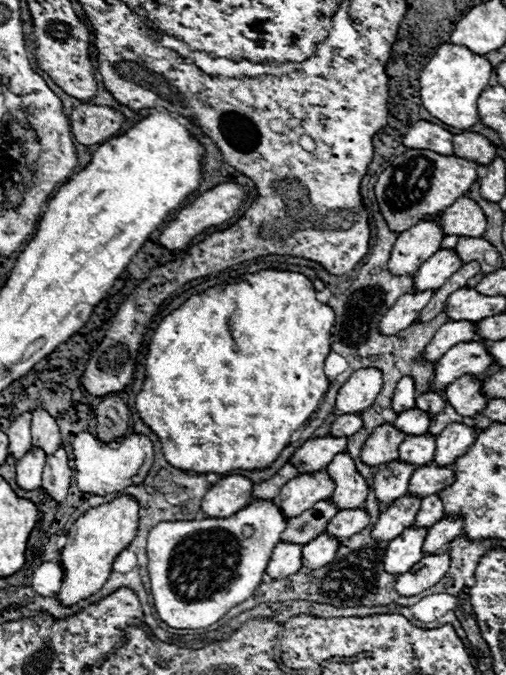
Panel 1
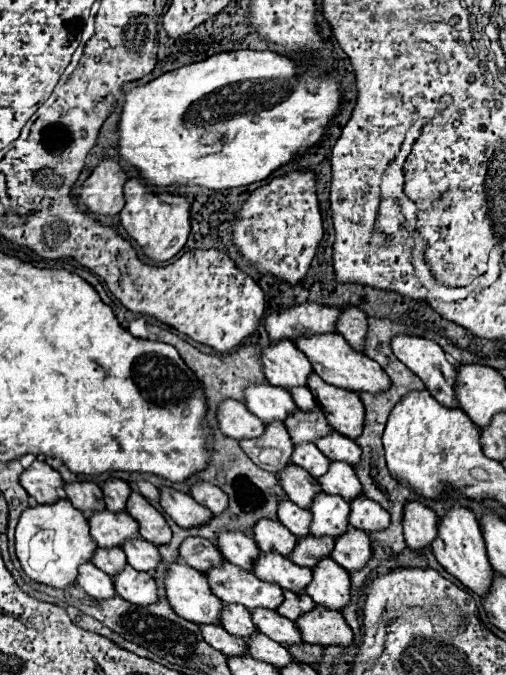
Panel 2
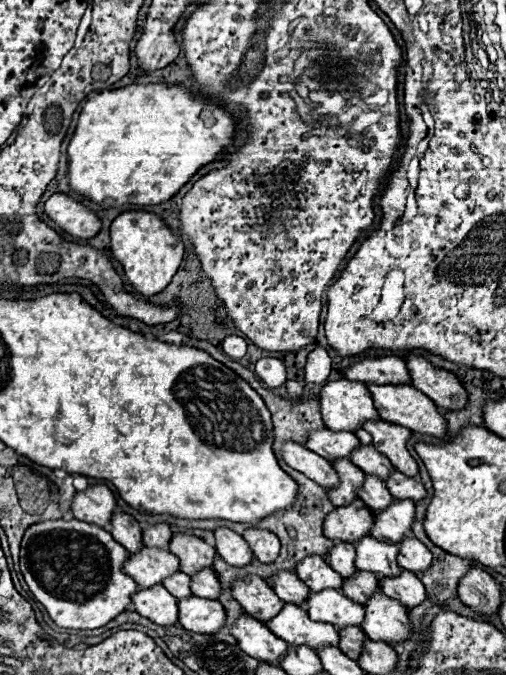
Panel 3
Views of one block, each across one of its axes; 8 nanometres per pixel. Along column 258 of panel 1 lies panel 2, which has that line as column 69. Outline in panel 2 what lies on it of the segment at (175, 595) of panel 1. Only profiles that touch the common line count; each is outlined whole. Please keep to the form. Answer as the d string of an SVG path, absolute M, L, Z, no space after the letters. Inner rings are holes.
M66 498L54 504L30 506L20 514L16 526L16 556L20 560L22 570L40 584L54 588L72 586L76 582L78 566L90 562L94 550L96 544L90 536L88 520Z

